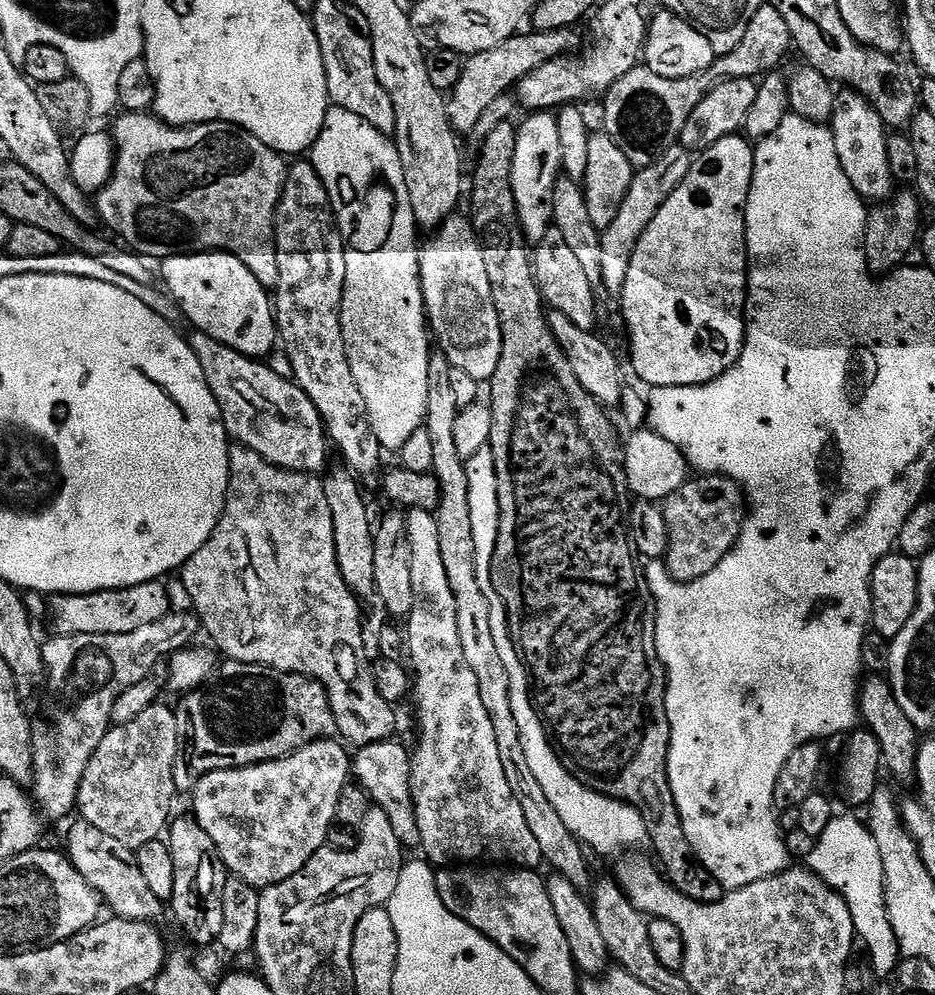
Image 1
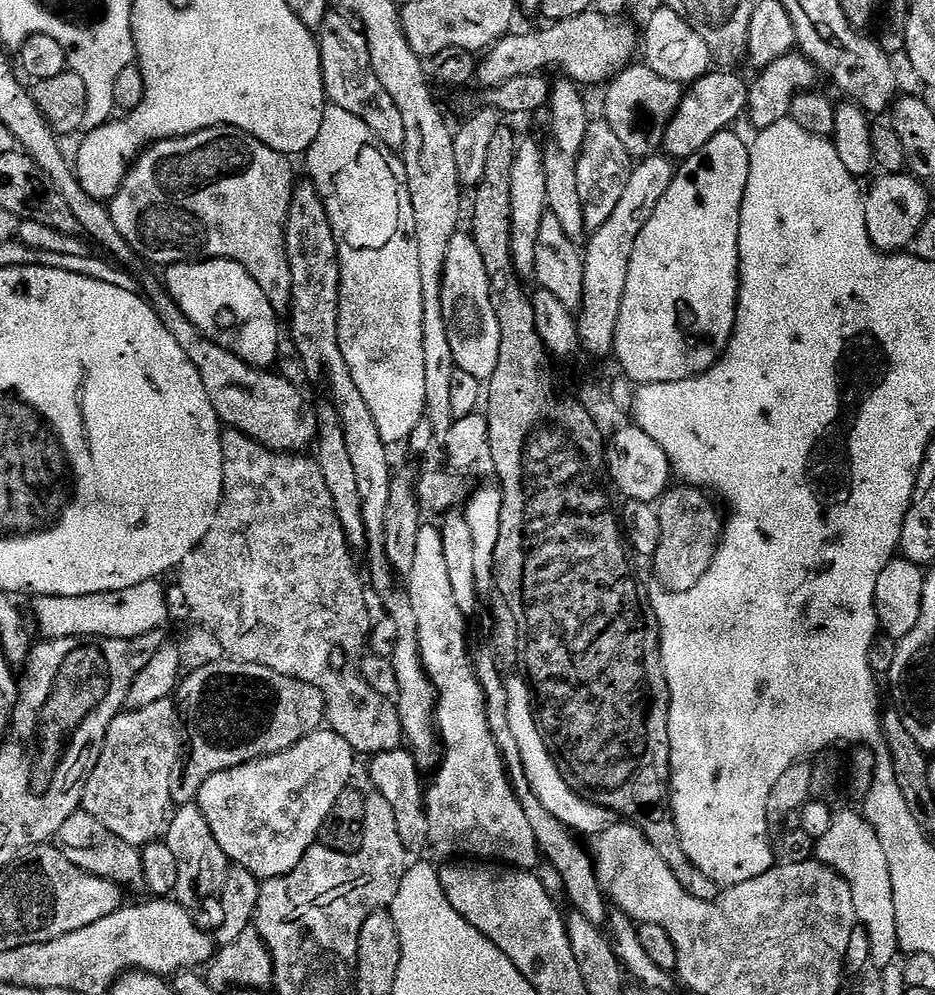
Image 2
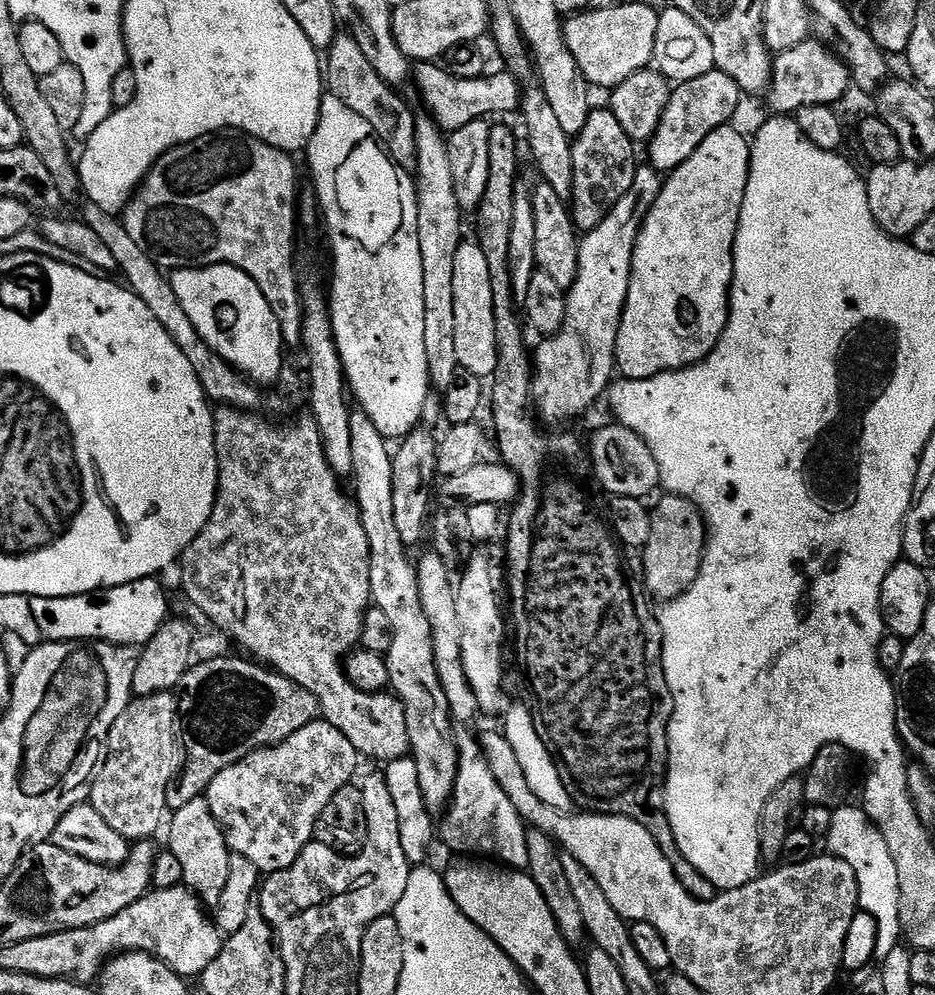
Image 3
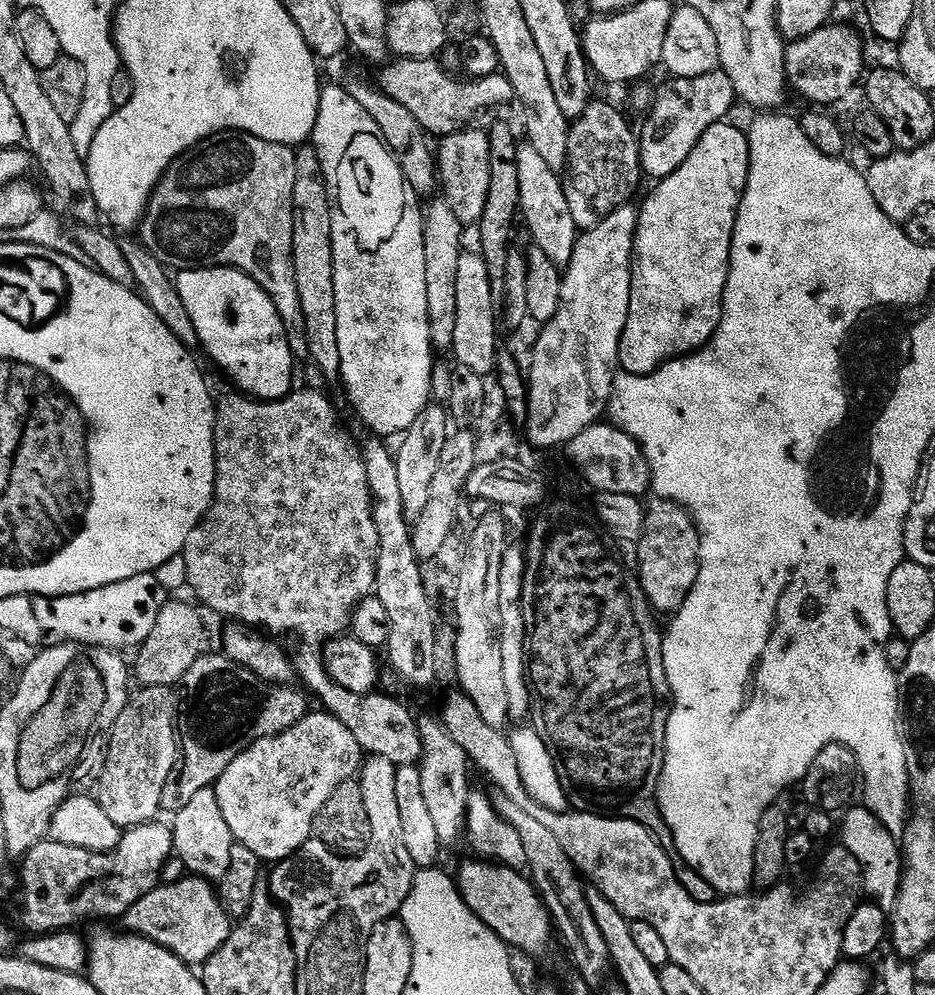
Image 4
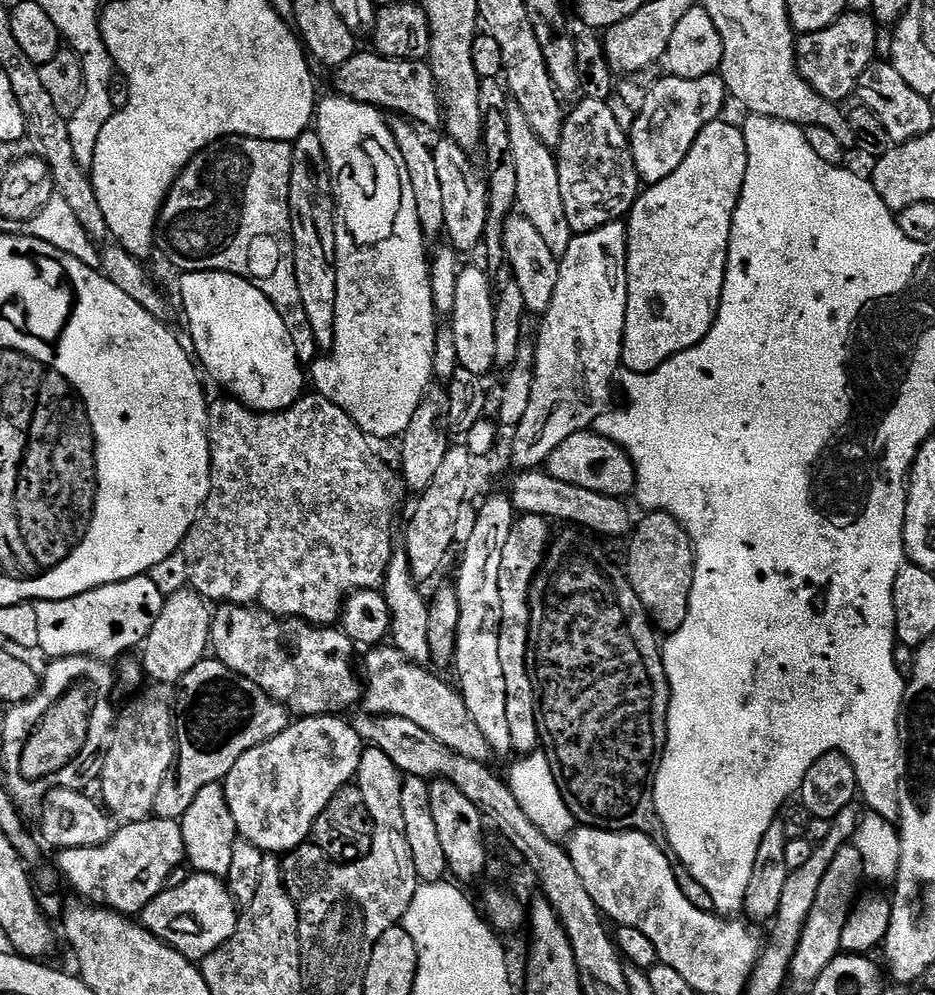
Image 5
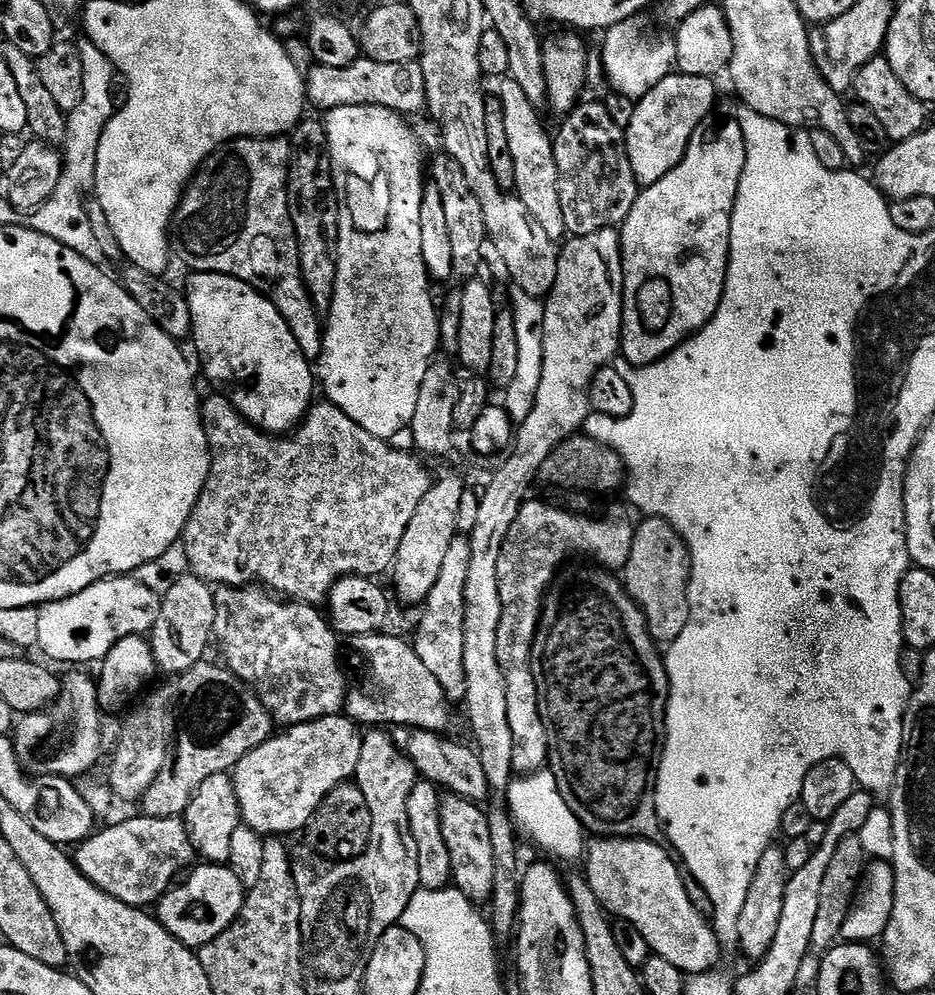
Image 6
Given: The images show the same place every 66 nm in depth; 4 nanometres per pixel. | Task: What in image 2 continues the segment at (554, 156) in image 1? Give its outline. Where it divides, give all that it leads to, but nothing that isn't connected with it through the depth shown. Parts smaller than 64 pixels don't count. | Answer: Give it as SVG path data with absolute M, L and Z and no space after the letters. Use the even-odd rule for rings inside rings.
M528 140L519 145L514 158L514 174L510 174L510 224L512 226L512 257L516 266L516 272L521 279L528 280L534 276L536 263L535 256L538 255L538 234L542 234L542 222L548 213L548 199L546 198L546 166L544 158L546 152L539 148L534 141Z

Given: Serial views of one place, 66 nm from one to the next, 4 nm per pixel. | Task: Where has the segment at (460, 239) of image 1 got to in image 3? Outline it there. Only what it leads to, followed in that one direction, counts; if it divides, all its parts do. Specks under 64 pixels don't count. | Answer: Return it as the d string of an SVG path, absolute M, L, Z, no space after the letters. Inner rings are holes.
M475 242L461 243L454 258L454 346L458 350L458 362L461 368L470 370L470 374L481 378L496 375L498 349L494 330L494 290L490 290L490 269L486 263L486 254L482 254L479 244Z

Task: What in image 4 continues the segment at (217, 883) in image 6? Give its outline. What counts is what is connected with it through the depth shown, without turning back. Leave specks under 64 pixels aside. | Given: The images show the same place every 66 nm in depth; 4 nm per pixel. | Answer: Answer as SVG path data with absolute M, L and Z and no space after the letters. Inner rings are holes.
M185 878L179 884L165 884L157 886L150 894L146 894L122 917L122 924L125 924L129 933L143 936L152 944L165 948L167 952L176 955L176 959L189 966L203 966L205 962L226 942L226 938L234 927L224 907L220 905L220 898L217 889L207 880L199 878Z

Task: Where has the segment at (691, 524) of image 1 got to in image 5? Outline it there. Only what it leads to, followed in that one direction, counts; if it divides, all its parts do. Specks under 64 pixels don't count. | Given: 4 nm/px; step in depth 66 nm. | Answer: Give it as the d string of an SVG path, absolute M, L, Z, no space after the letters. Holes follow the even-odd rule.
M648 512L635 521L628 542L626 575L634 594L638 594L649 620L661 633L676 632L686 622L688 595L694 582L696 555L692 540L670 514Z

